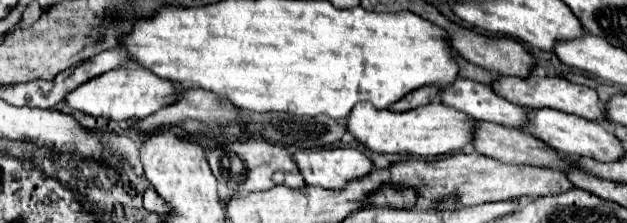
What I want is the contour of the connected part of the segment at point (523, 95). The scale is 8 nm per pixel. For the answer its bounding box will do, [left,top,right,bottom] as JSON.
[492,76,608,120]

